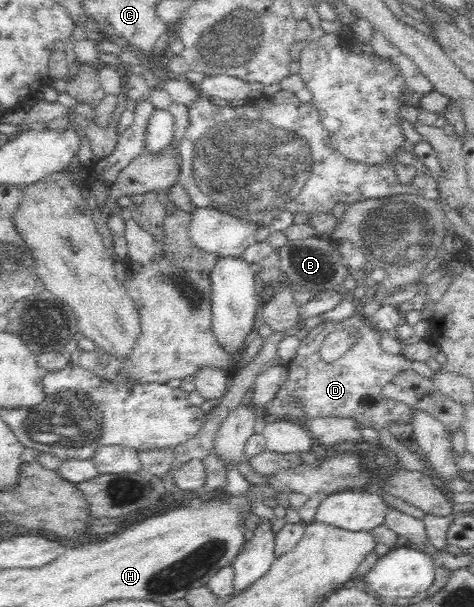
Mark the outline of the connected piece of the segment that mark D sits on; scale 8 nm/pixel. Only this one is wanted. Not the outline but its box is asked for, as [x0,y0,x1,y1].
[264,313,434,431]

